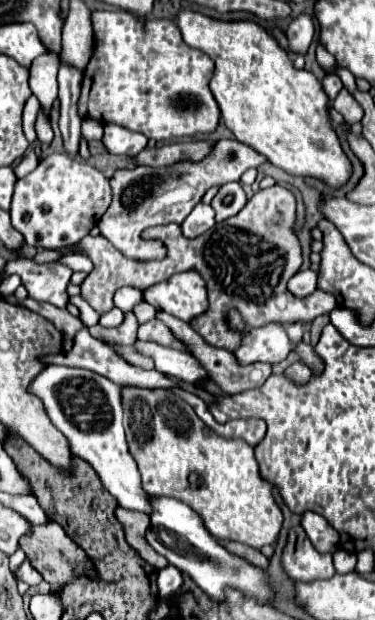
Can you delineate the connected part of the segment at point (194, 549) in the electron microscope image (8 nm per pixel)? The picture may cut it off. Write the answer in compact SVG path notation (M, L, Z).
M148 495L150 499L150 527L146 529L146 541L164 555L170 565L178 567L180 571L186 571L196 585L206 591L214 601L222 601L224 587L236 587L250 595L252 599L260 603L268 603L270 599L270 585L266 581L266 571L260 567L254 567L246 563L244 559L228 553L218 539L214 539L208 529L204 527L202 519L182 501L172 497L156 497Z

